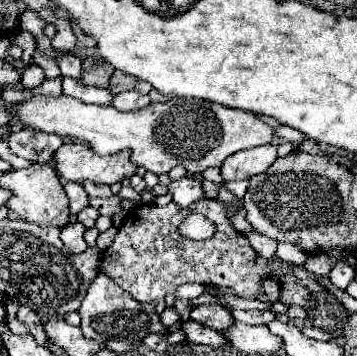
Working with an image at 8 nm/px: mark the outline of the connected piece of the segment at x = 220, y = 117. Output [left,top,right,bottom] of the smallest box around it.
[17,94,273,176]

